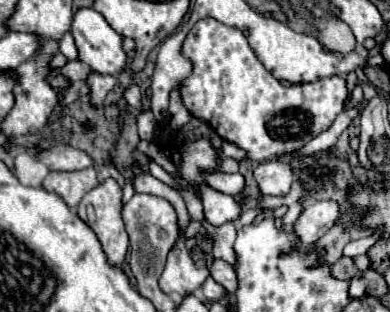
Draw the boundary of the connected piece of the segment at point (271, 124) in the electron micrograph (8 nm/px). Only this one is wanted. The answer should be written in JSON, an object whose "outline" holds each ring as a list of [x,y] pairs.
{"outline":[[[200,19],[190,29],[182,45],[182,55],[188,61],[192,61],[192,73],[176,87],[180,95],[180,103],[186,105],[194,117],[208,123],[218,133],[218,137],[244,149],[246,159],[254,163],[292,157],[294,151],[302,149],[310,139],[318,137],[334,123],[334,119],[344,111],[344,103],[348,99],[346,79],[338,75],[320,79],[314,83],[300,83],[300,85],[286,85],[278,81],[276,77],[272,77],[272,73],[268,73],[262,61],[254,55],[244,31],[236,27],[228,27],[216,19]]]}

